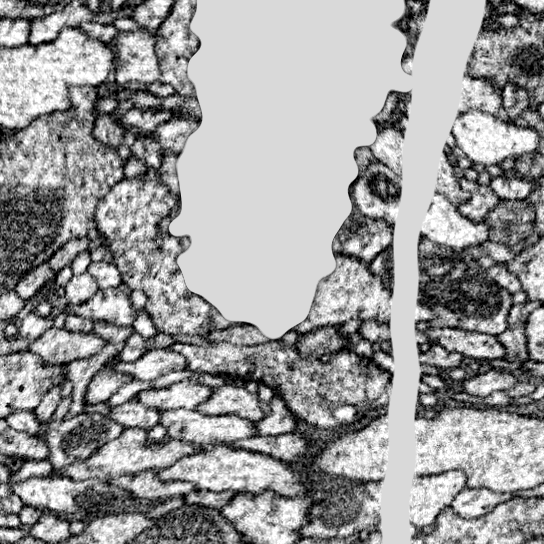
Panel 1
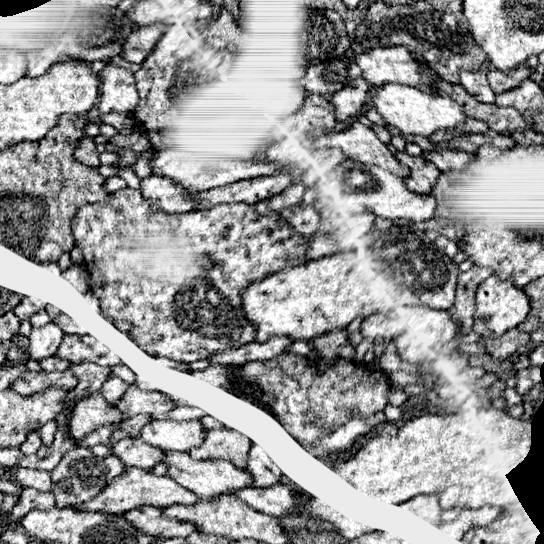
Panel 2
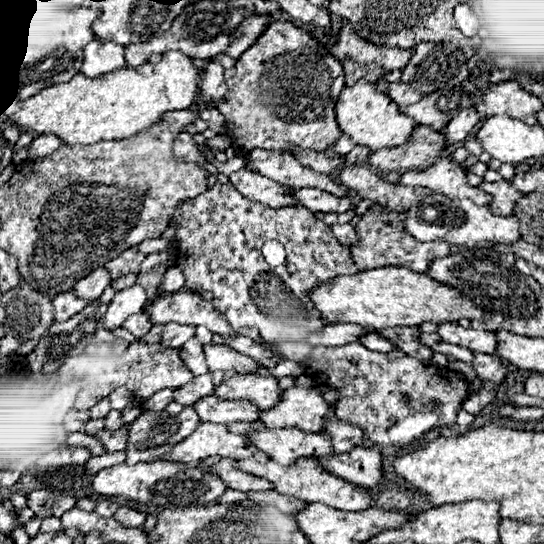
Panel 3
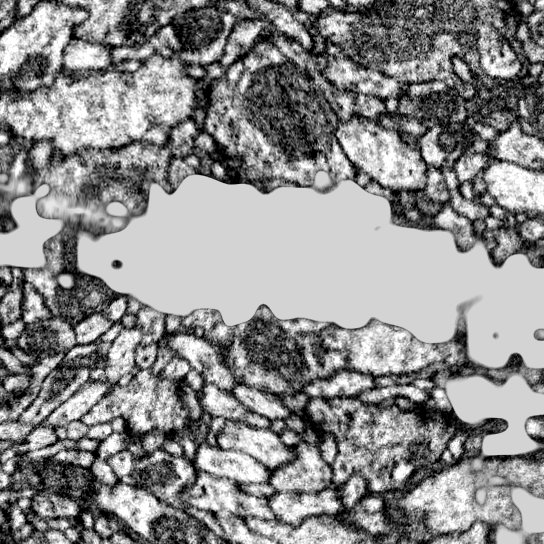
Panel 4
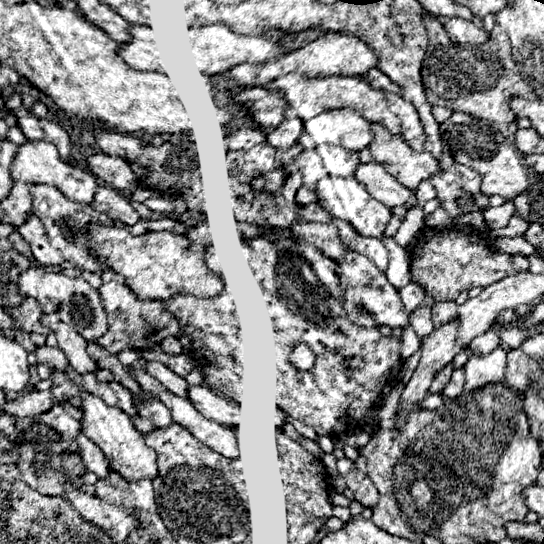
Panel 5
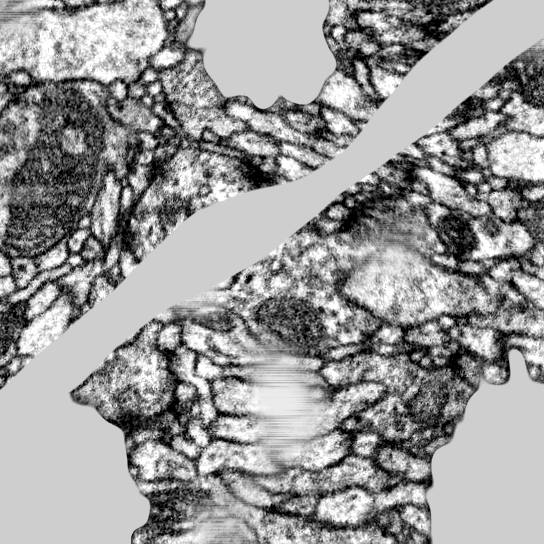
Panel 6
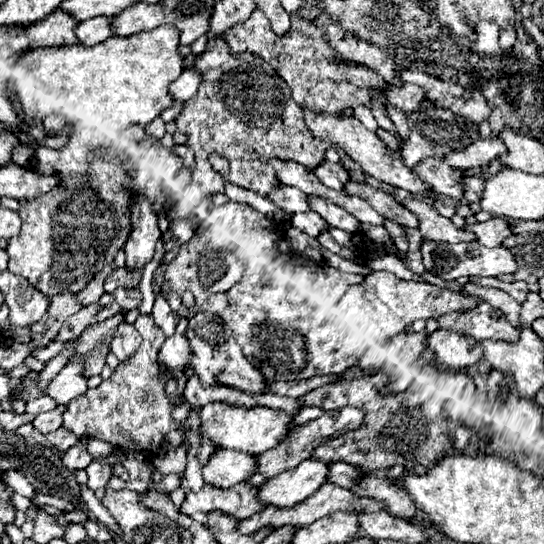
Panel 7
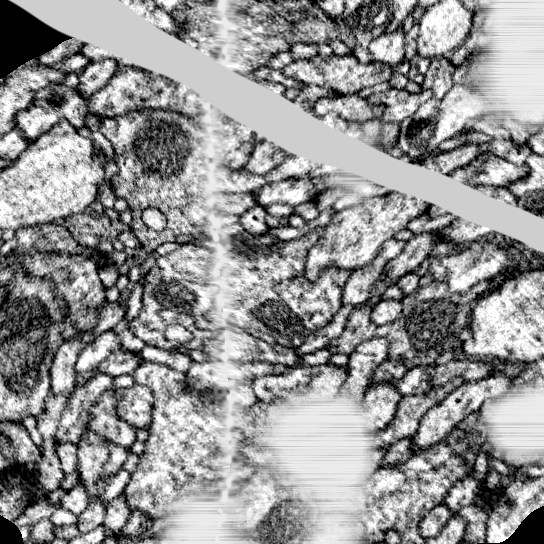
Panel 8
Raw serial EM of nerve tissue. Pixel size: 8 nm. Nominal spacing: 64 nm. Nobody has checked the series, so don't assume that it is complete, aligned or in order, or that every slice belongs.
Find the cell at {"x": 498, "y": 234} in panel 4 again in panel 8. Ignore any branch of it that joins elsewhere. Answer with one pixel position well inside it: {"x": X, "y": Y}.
{"x": 440, "y": 75}

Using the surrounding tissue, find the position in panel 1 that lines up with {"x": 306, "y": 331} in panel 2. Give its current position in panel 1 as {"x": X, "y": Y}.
{"x": 315, "y": 318}

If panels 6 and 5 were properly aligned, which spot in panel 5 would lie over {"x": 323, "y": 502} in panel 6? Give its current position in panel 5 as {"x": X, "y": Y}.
{"x": 344, "y": 71}

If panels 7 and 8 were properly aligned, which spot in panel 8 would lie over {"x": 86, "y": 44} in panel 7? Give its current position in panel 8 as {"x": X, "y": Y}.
{"x": 7, "y": 163}

